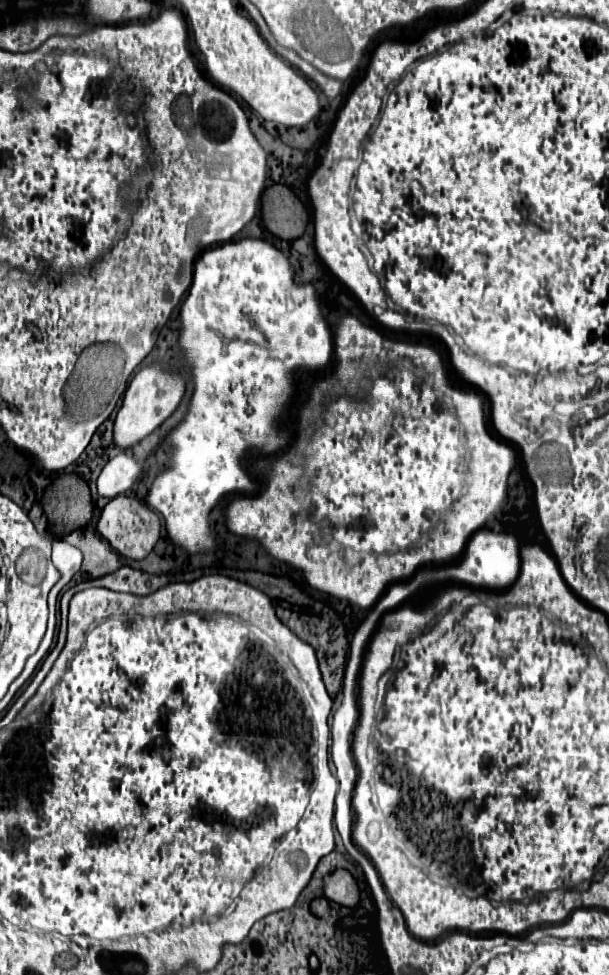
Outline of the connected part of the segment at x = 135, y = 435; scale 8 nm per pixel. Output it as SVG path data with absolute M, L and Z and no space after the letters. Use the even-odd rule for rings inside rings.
M150 365L150 367L140 369L134 375L134 379L130 381L130 385L124 393L124 399L122 399L122 407L116 413L116 419L114 419L114 445L122 451L128 451L134 445L138 445L164 419L168 419L174 413L174 409L178 407L182 395L184 395L184 379L178 371L164 369L162 365Z

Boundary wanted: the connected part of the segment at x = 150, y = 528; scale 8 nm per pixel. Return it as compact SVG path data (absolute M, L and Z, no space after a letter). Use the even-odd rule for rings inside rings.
M116 497L112 499L100 513L100 519L96 523L96 531L112 545L114 551L118 551L120 555L140 561L144 559L156 545L158 537L160 537L160 519L158 515L148 509L144 503L130 499L130 497Z

